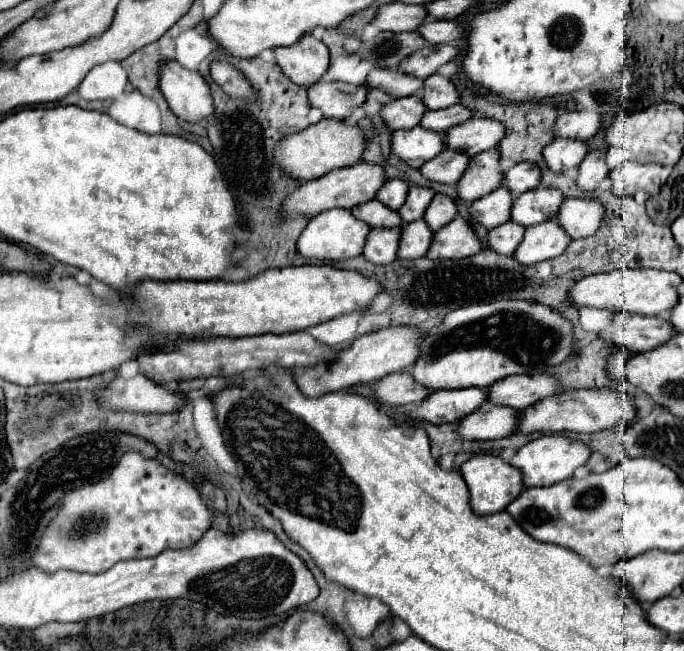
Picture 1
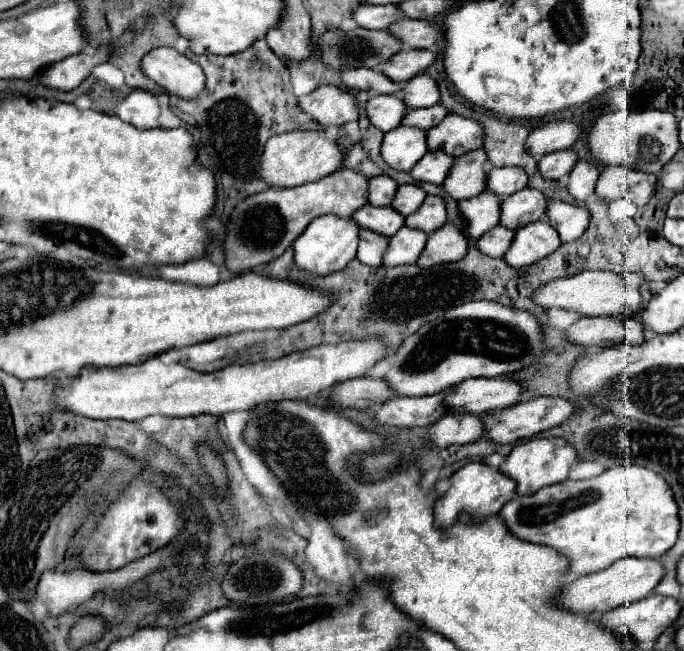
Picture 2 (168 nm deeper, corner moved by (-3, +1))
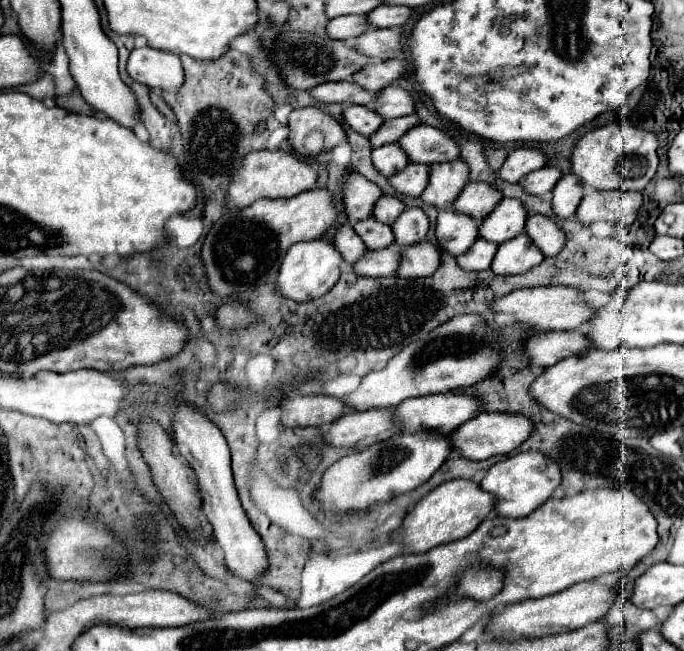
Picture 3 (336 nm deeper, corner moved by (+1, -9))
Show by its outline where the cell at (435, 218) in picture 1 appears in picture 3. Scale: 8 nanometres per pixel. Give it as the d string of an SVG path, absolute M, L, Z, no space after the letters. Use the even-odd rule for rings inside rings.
M410 207L406 209L392 225L394 237L398 245L412 245L412 243L420 243L426 239L426 233L430 229L430 219L428 215L420 209L420 207Z

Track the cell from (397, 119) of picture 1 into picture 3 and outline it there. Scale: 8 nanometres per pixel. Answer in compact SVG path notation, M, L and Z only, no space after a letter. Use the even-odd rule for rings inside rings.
M352 105L344 109L344 119L354 131L364 137L372 137L384 123L384 117L376 109L364 105Z

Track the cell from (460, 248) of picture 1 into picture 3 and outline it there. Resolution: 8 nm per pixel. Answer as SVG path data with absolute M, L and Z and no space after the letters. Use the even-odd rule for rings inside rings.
M422 241L416 245L410 245L404 249L402 255L402 263L398 269L398 277L428 277L436 271L436 267L440 267L440 247L430 243L430 241Z

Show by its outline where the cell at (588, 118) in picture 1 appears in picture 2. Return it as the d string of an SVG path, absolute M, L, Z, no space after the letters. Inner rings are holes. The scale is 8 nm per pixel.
M552 121L534 129L526 139L526 149L532 157L540 159L546 153L570 149L580 137L580 125L574 121Z

